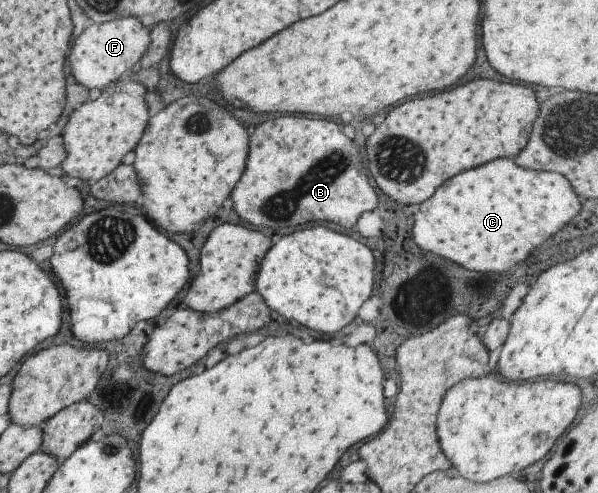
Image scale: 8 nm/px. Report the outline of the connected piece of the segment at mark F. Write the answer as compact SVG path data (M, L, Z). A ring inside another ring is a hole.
M133 17L113 19L109 23L89 25L84 32L73 41L71 54L67 55L67 63L73 80L87 90L103 90L111 83L117 82L130 67L137 64L147 49L150 37L149 26L142 26Z

